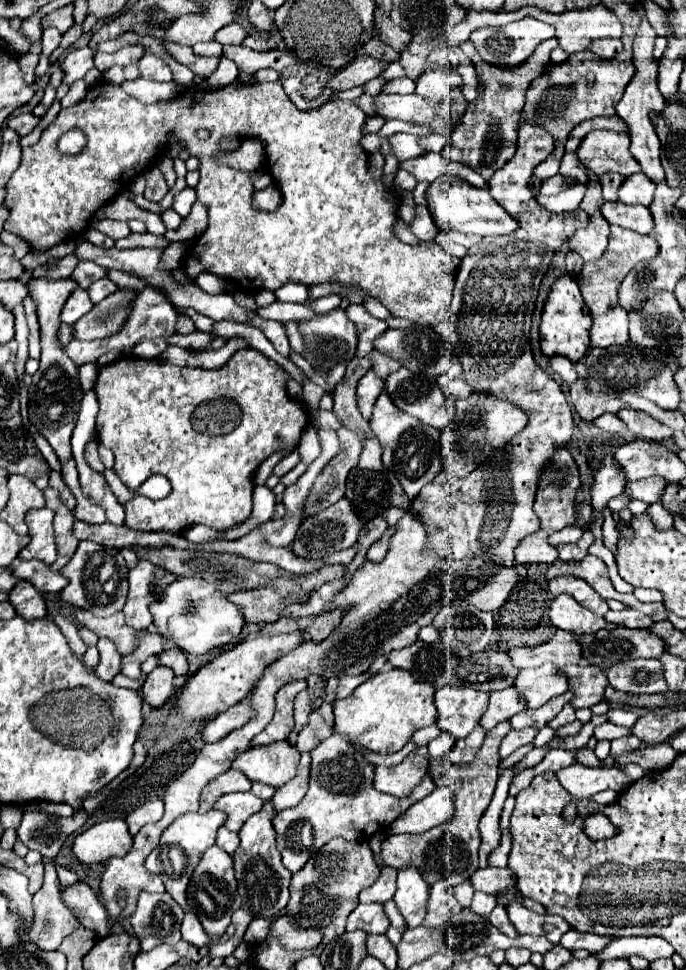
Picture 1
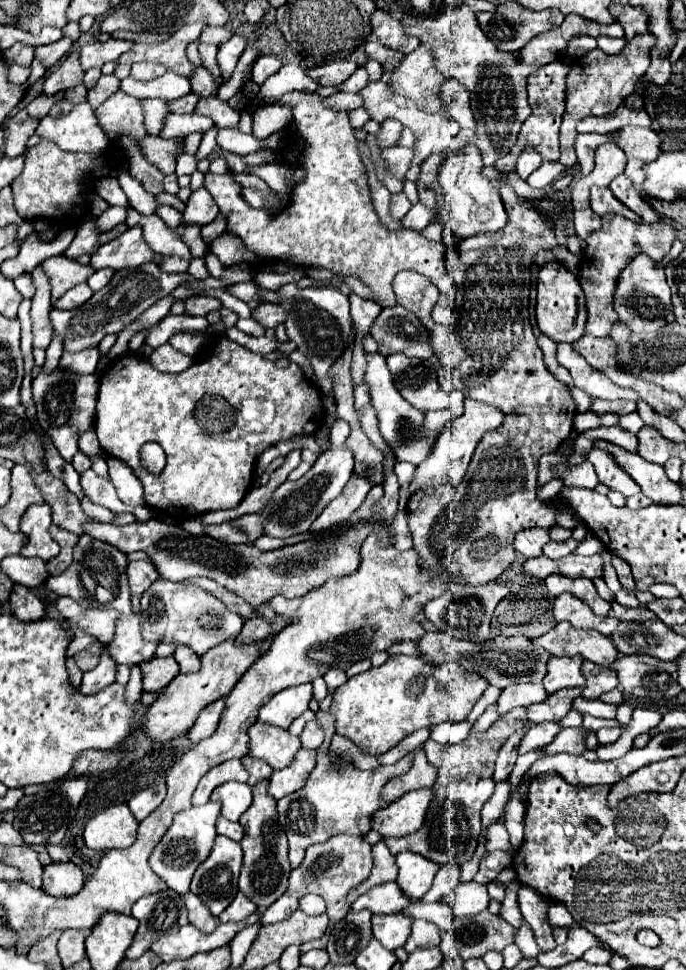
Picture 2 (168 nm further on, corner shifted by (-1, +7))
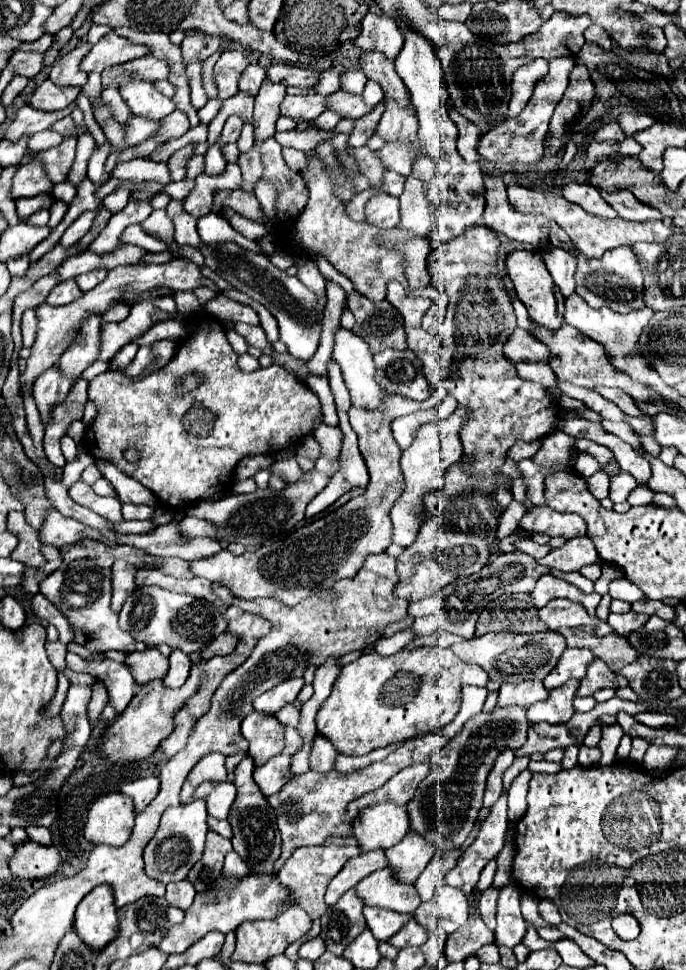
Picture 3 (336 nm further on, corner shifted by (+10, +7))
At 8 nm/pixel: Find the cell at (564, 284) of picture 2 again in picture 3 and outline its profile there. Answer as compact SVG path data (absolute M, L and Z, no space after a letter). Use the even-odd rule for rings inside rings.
M514 251L506 259L506 271L510 273L514 281L514 289L518 299L526 305L530 319L546 329L560 329L560 319L558 319L558 303L556 303L556 287L554 281L540 257L538 251Z

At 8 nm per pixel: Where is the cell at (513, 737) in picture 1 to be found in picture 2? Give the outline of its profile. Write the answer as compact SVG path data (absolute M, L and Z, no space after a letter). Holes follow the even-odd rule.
M525 725L525 729L521 729L519 733L515 733L505 745L503 745L503 749L499 751L499 759L497 759L497 763L495 763L495 775L493 775L493 779L495 779L495 783L499 783L499 781L505 781L507 777L509 777L509 773L511 773L511 769L513 769L513 765L515 765L515 759L517 759L517 743L521 741L521 737L523 737L523 733L527 731L527 725Z

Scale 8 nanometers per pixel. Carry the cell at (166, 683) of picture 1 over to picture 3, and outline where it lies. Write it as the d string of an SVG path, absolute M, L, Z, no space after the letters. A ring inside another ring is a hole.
M156 647L128 653L126 665L138 685L144 685L154 679L164 679L168 673L168 657L164 657Z

